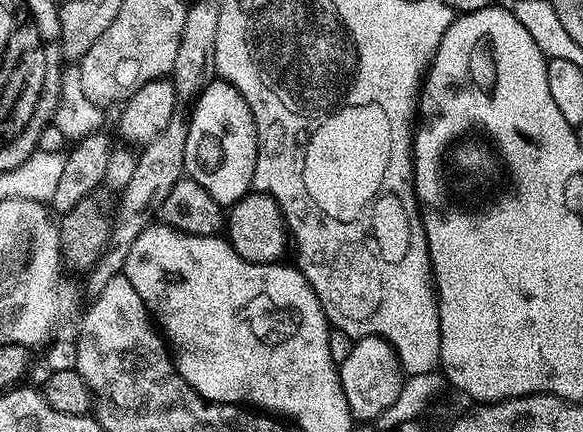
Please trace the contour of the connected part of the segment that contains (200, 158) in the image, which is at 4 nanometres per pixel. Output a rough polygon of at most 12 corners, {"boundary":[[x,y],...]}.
{"boundary":[[214,78],[192,105],[188,179],[232,206],[253,188],[249,104]]}

